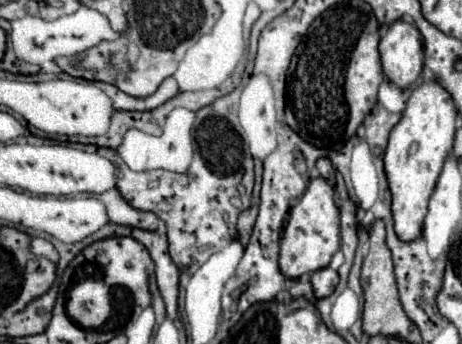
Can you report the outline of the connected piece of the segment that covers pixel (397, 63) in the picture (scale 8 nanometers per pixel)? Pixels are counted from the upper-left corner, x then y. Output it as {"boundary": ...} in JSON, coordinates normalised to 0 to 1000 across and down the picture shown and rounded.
{"boundary":[[[870,58],[844,70],[823,116],[823,169],[835,227],[879,262],[913,215],[913,99],[896,70]]]}

